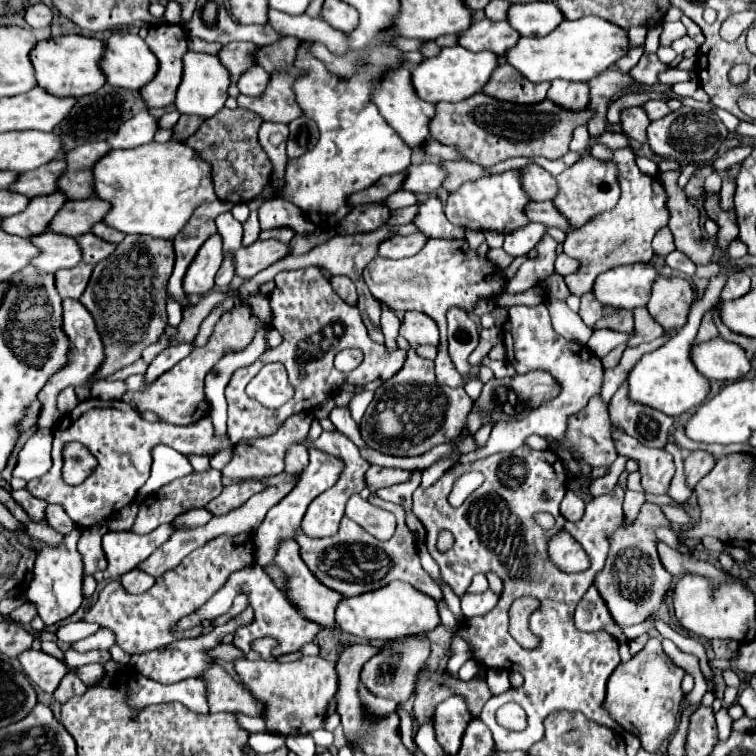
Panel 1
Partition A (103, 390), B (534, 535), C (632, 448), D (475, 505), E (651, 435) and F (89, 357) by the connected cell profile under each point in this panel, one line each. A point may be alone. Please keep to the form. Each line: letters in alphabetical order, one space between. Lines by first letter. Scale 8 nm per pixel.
A
B D
C
E
F

